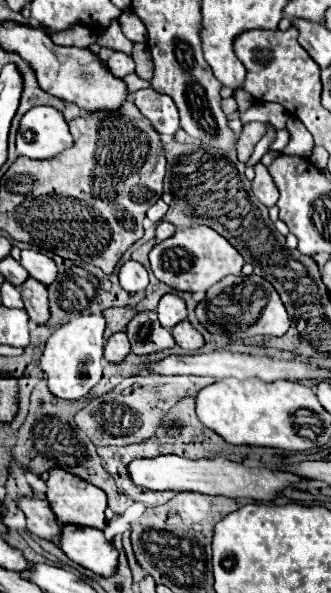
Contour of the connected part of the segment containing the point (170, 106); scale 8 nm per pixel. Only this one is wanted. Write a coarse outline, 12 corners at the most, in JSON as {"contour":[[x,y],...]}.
{"contour":[[153,88],[135,92],[135,106],[161,136],[179,130],[177,106]]}

